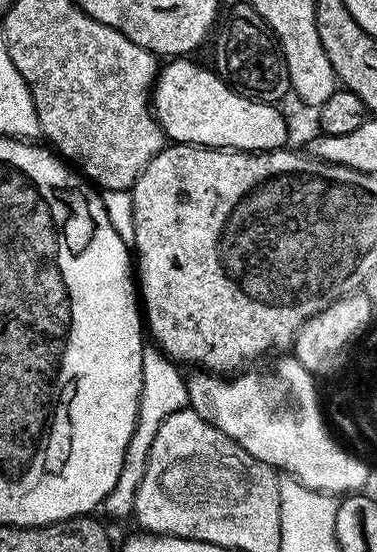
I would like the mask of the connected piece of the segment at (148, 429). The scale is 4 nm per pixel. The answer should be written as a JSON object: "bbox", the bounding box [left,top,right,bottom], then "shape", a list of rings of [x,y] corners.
{"bbox":[100,346,189,522],"shape":[[[155,346],[143,347],[141,356],[141,398],[138,401],[137,423],[134,425],[132,439],[125,449],[125,462],[121,466],[120,476],[117,477],[116,487],[102,501],[100,510],[105,516],[120,522],[133,515],[135,492],[147,467],[147,456],[151,450],[152,442],[156,438],[160,424],[172,412],[189,407],[189,394],[187,392],[187,379],[178,372],[179,367],[171,362],[167,356]]]}

